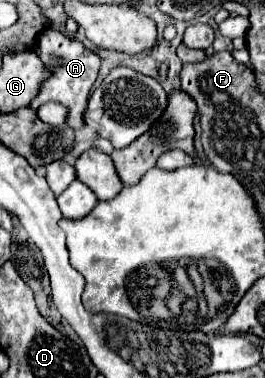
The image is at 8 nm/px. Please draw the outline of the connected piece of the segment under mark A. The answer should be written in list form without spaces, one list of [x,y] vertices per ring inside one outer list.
[[[51,27],[39,35],[37,45],[35,45],[35,53],[43,59],[43,63],[49,63],[49,67],[55,69],[55,75],[51,79],[47,79],[47,83],[43,83],[39,95],[31,101],[31,107],[37,109],[43,103],[57,101],[57,103],[65,105],[69,111],[67,125],[73,129],[81,129],[85,125],[83,113],[87,107],[87,99],[89,99],[91,87],[97,79],[97,73],[99,73],[99,57],[91,49],[87,49],[79,39],[75,39],[73,35],[61,33]]]

